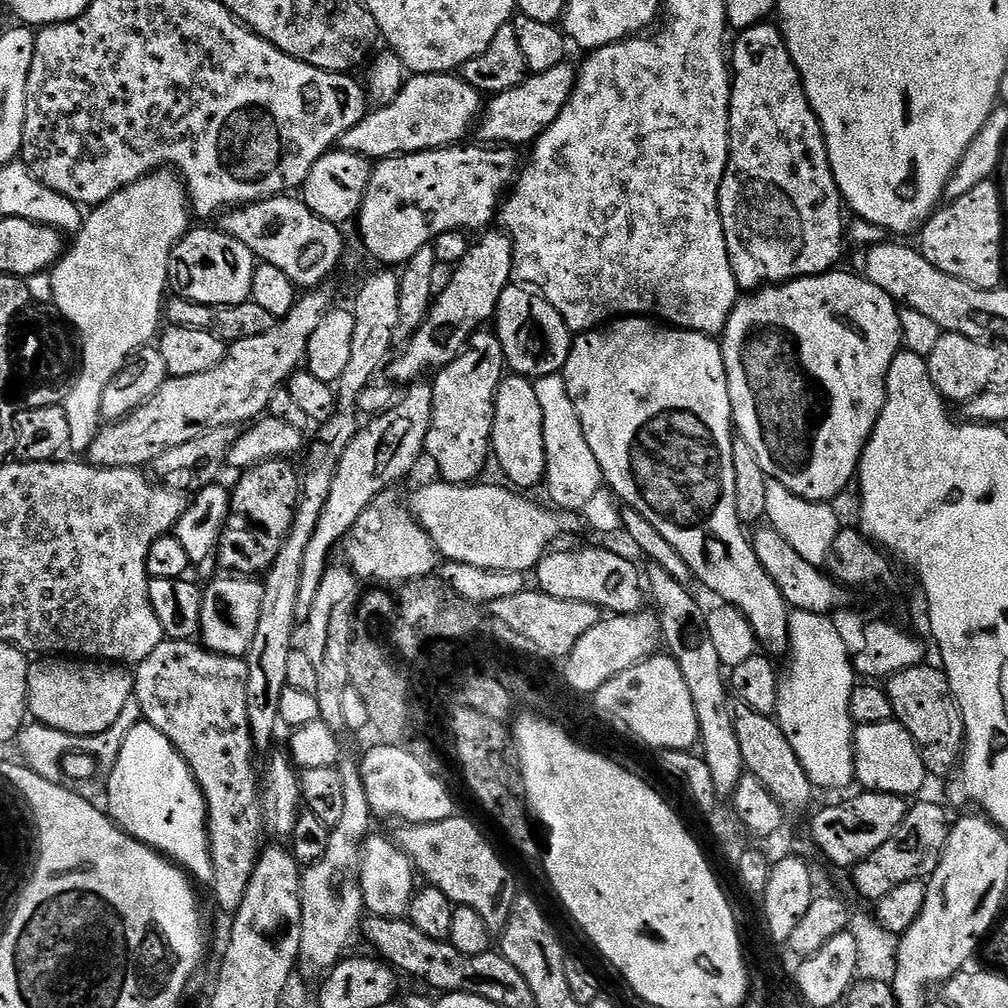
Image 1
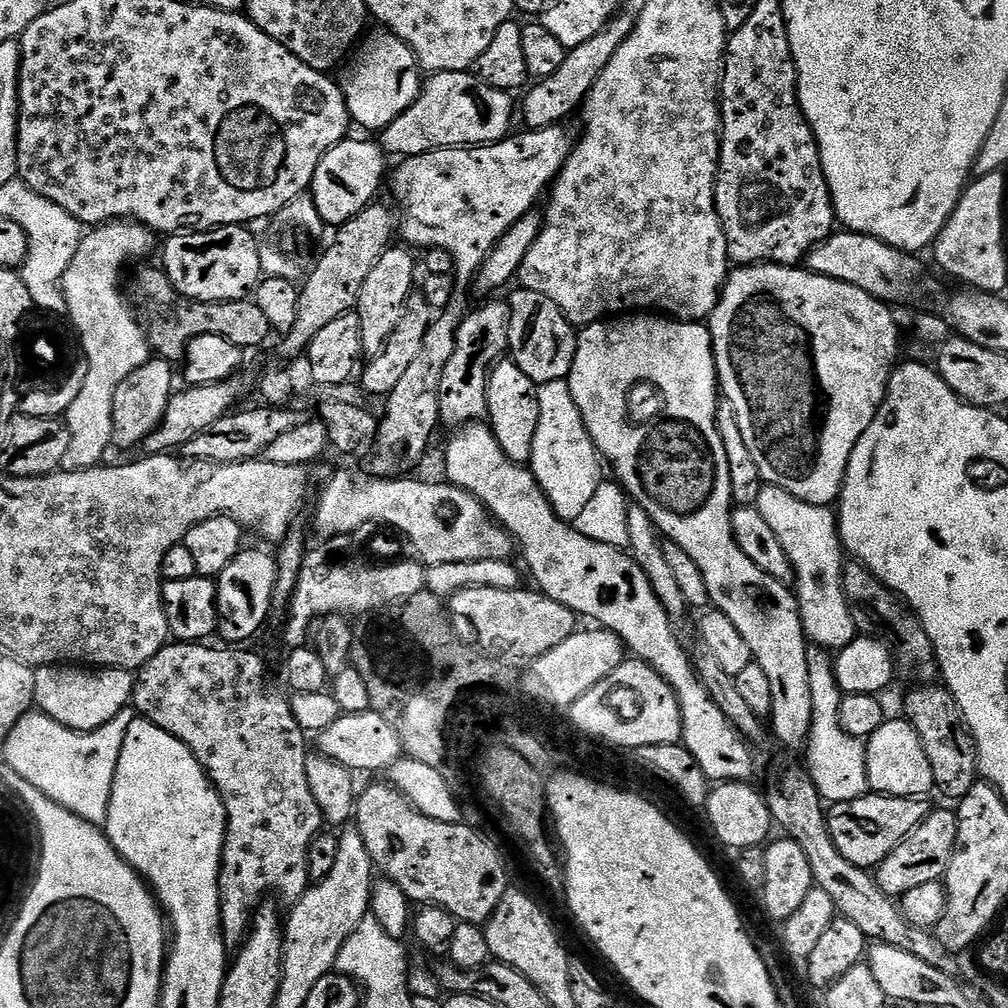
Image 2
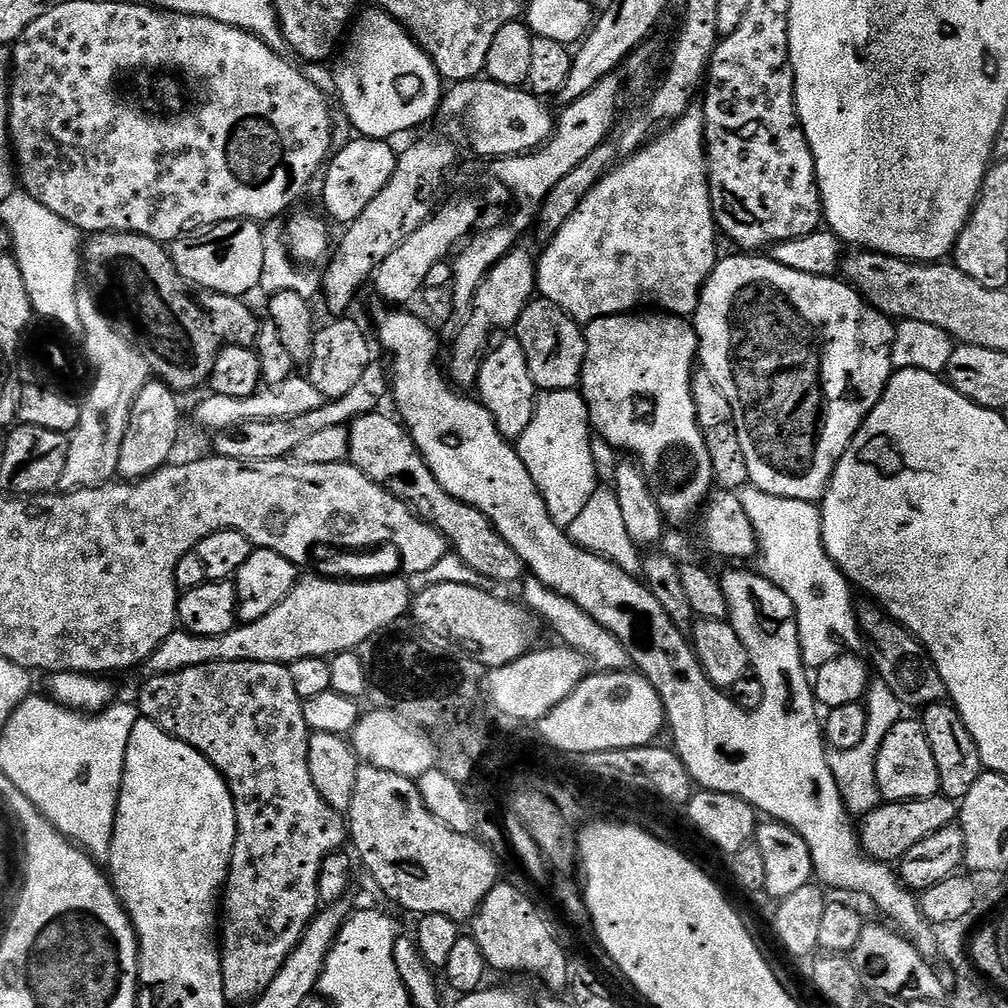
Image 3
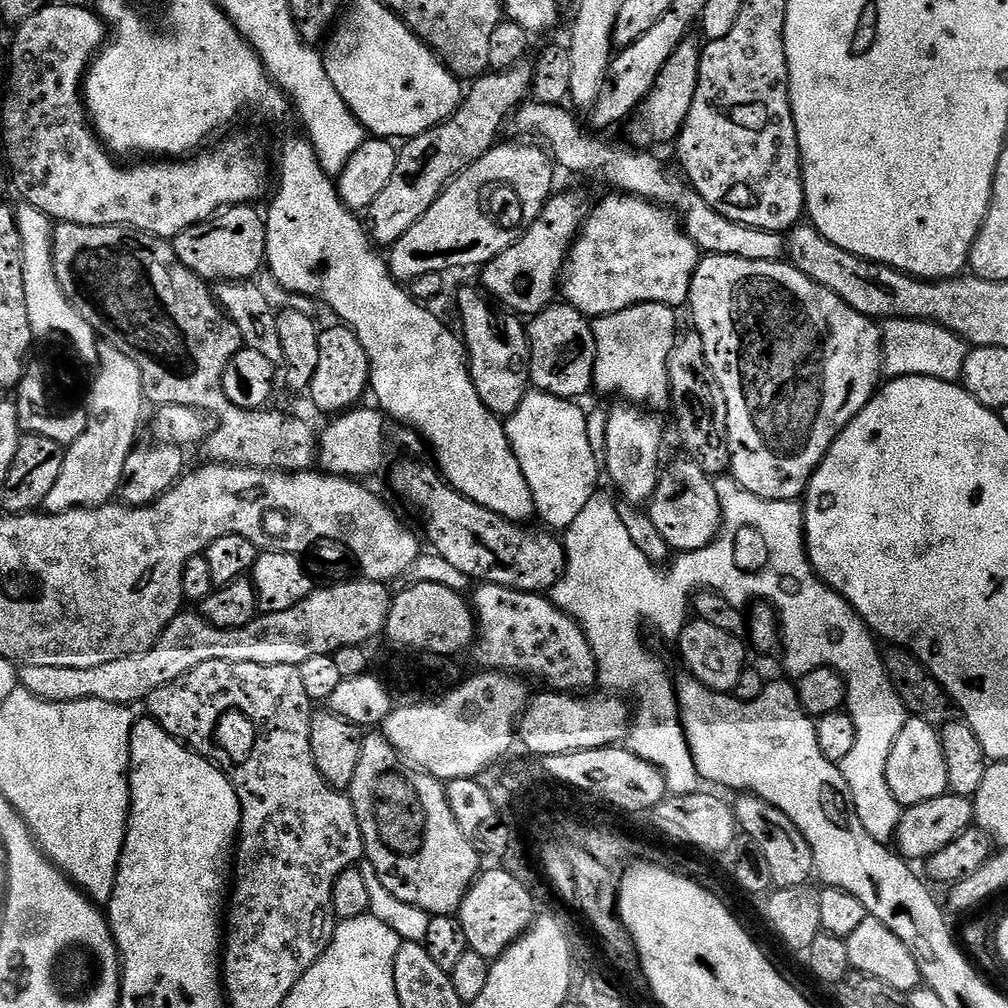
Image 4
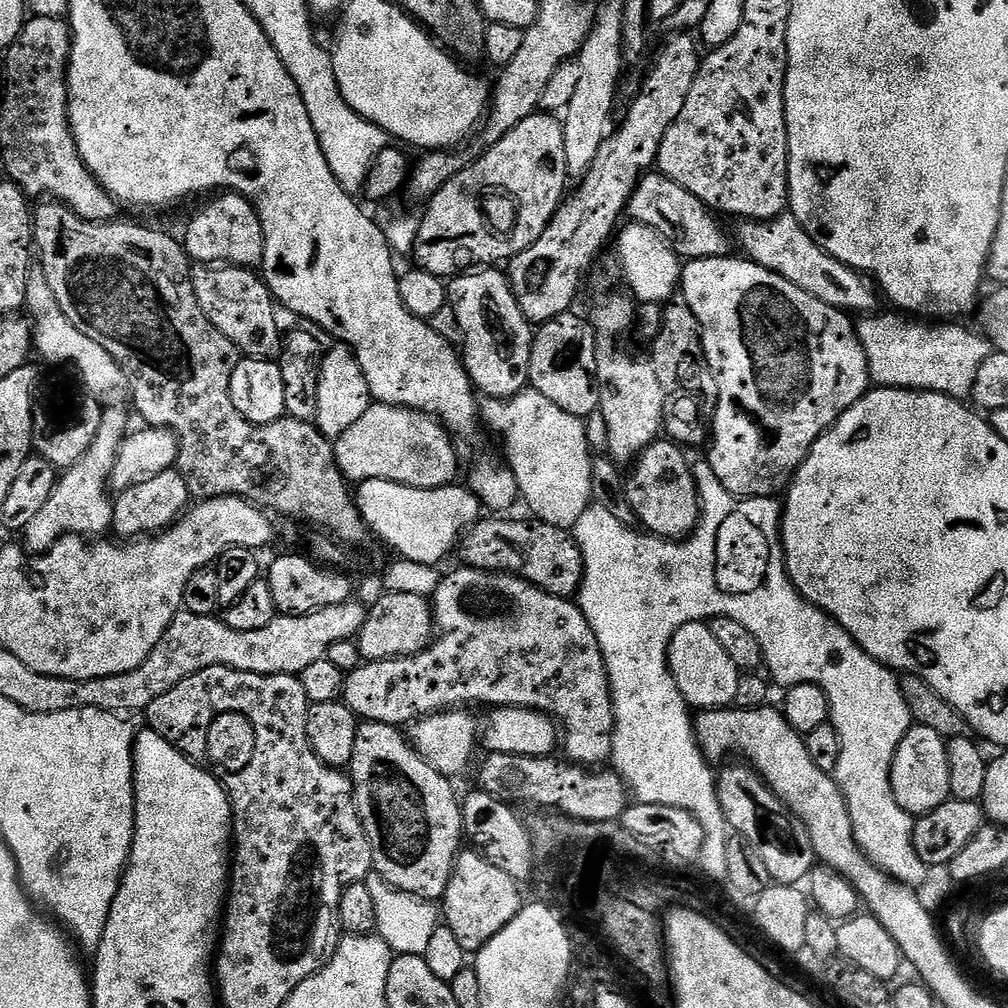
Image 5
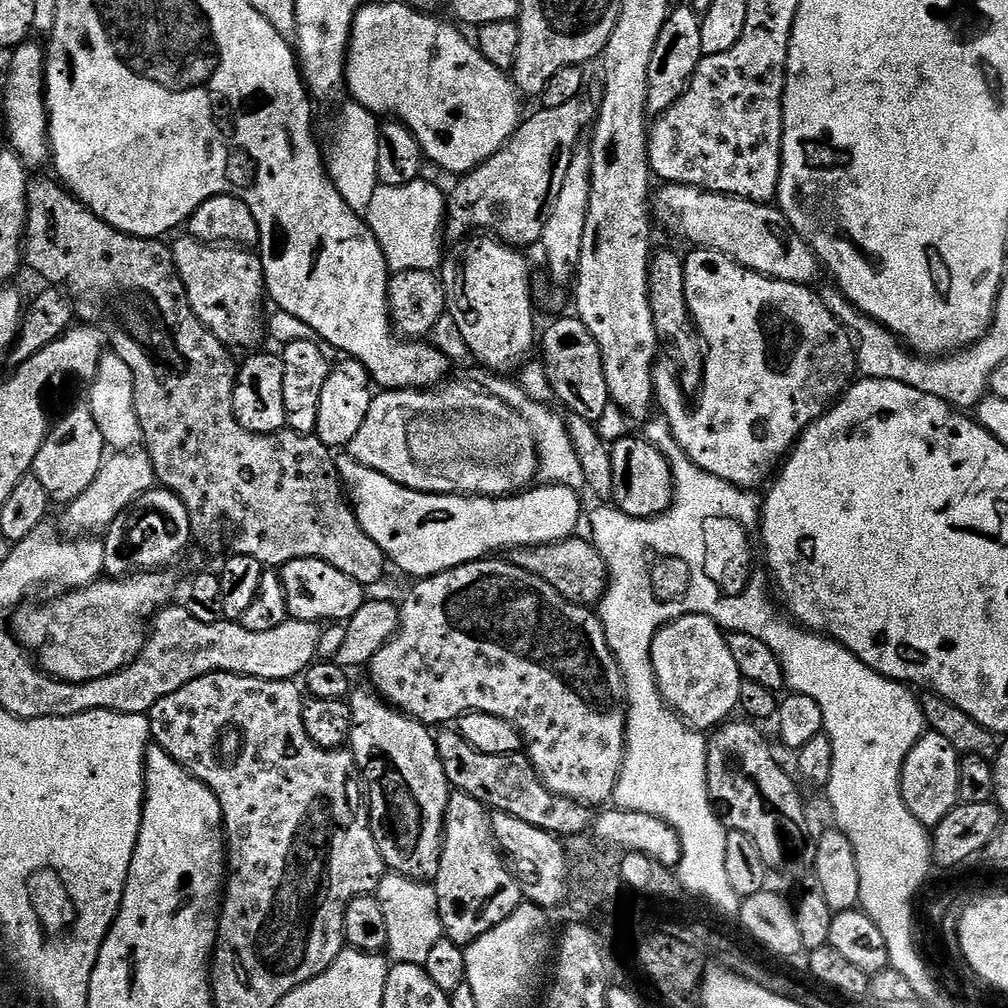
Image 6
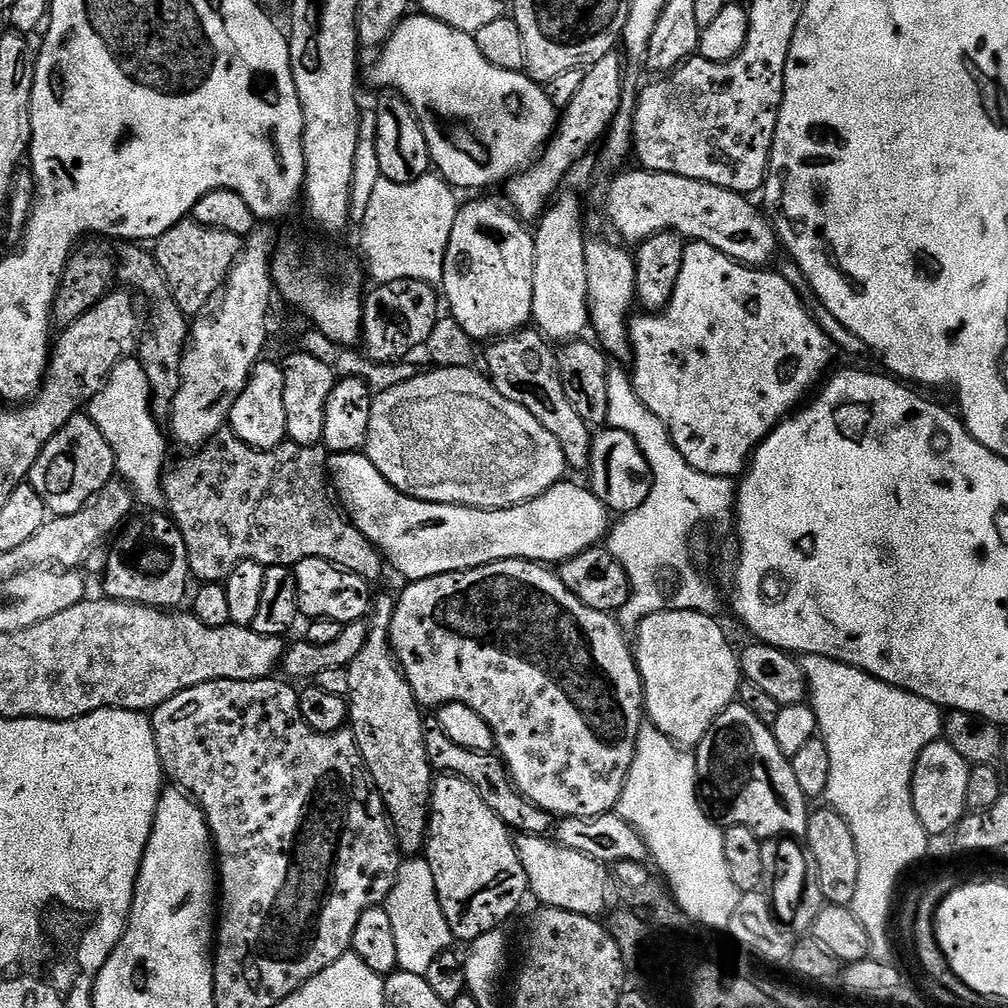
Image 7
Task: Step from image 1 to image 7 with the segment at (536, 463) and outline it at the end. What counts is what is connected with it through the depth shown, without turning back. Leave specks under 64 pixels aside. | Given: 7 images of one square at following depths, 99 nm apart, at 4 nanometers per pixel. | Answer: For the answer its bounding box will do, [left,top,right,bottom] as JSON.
[442,196,536,342]

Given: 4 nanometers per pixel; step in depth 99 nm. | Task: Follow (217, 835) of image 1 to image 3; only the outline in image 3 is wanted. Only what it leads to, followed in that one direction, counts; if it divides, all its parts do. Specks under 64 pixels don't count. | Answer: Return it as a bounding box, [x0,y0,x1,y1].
[138,660,349,1005]

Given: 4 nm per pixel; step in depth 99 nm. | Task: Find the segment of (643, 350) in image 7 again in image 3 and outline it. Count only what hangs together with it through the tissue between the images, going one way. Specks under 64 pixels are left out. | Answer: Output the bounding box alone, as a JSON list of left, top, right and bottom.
[694,254,896,504]

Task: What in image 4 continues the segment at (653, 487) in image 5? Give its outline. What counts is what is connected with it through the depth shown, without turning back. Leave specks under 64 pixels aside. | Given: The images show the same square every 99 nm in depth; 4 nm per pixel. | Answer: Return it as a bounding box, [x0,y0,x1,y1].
[646,458,720,553]

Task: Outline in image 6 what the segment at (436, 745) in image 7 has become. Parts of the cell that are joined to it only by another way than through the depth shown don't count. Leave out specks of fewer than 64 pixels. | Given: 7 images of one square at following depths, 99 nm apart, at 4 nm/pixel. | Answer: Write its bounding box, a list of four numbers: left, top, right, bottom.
[435,726,593,837]

